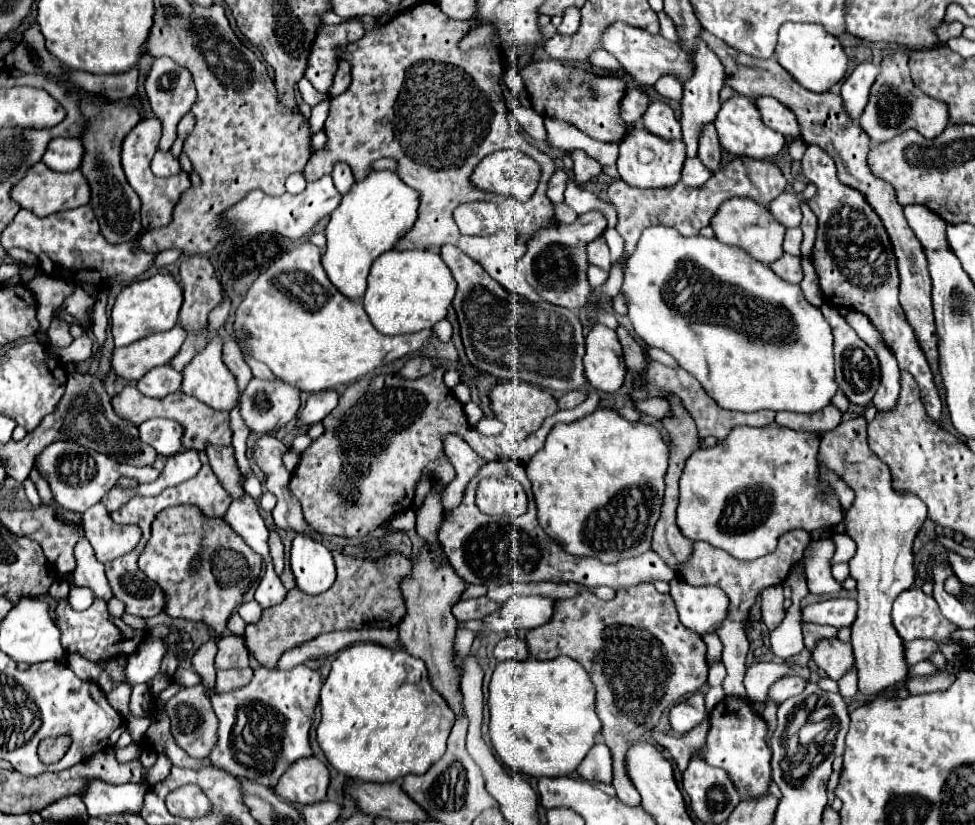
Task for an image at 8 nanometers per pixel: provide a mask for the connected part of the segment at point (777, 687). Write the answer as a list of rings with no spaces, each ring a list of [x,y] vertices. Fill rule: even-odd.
[[[785,676],[785,678],[777,680],[777,682],[771,686],[769,696],[773,698],[773,702],[781,704],[781,702],[785,702],[785,700],[791,698],[791,696],[801,694],[803,688],[805,688],[805,684],[807,684],[807,680],[801,678],[801,676]]]

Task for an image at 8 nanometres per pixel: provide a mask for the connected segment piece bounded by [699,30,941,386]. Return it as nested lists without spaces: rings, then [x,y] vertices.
[[[705,30],[699,36],[719,56],[719,60],[725,68],[725,86],[729,86],[731,90],[735,90],[751,100],[761,98],[761,96],[773,96],[773,98],[781,100],[789,110],[795,112],[795,116],[801,124],[801,138],[807,144],[815,144],[815,146],[823,148],[829,156],[833,156],[833,160],[837,164],[839,180],[845,186],[859,190],[867,198],[869,206],[873,206],[873,210],[877,212],[877,216],[881,218],[881,222],[889,234],[889,240],[893,242],[893,252],[897,254],[897,270],[899,270],[899,278],[901,278],[901,284],[899,284],[901,308],[907,316],[907,322],[913,326],[927,360],[931,362],[937,386],[941,386],[941,378],[939,378],[939,370],[937,370],[937,334],[935,334],[935,320],[933,320],[933,306],[931,306],[931,278],[929,278],[929,270],[927,270],[927,258],[925,258],[921,242],[917,240],[915,232],[909,228],[909,224],[903,216],[903,206],[897,202],[893,186],[887,186],[887,182],[875,178],[867,166],[869,136],[865,136],[865,132],[851,122],[851,118],[847,116],[847,112],[843,108],[843,100],[837,94],[833,94],[833,92],[815,94],[815,92],[801,88],[793,80],[793,76],[789,76],[775,58],[761,60],[761,58],[747,56],[743,52],[733,50],[731,46],[727,46],[717,36],[713,36]]]

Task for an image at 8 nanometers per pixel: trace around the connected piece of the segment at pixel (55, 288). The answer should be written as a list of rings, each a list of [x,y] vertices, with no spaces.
[[[49,274],[35,276],[29,284],[29,290],[37,298],[37,318],[39,318],[39,332],[47,332],[55,308],[63,304],[63,300],[73,292],[73,284],[63,278],[55,278]]]

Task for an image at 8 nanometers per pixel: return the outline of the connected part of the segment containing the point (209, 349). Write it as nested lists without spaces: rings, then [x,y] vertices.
[[[215,336],[207,342],[207,346],[183,368],[183,386],[181,390],[195,396],[197,400],[205,402],[207,406],[211,406],[213,410],[233,410],[237,400],[239,400],[239,390],[237,390],[237,382],[233,378],[233,374],[229,372],[229,368],[225,366],[223,358],[221,358],[221,338]]]

